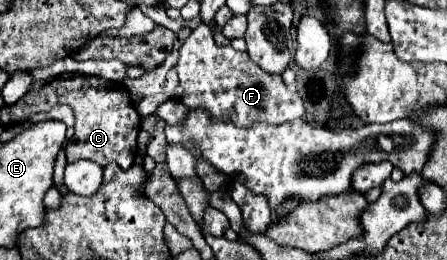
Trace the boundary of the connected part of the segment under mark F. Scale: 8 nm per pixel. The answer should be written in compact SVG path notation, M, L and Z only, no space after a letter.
M207 22L191 30L183 42L175 70L179 76L177 90L143 97L136 106L141 118L153 114L157 106L167 100L179 100L191 110L207 110L215 122L235 122L235 126L253 126L255 122L285 124L305 114L301 96L289 90L279 74L267 74L247 52L239 52L231 44L219 46L213 38L213 26Z

